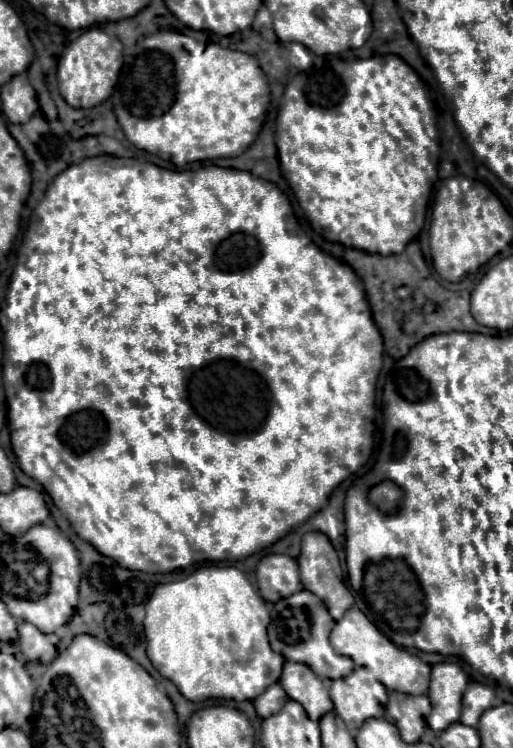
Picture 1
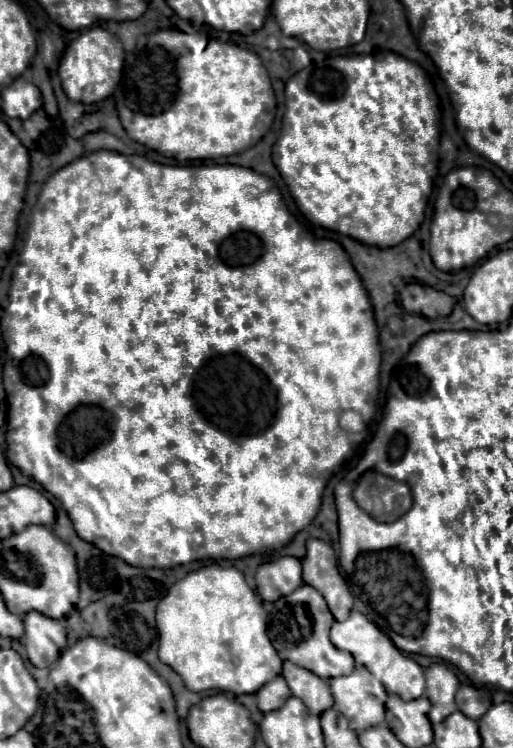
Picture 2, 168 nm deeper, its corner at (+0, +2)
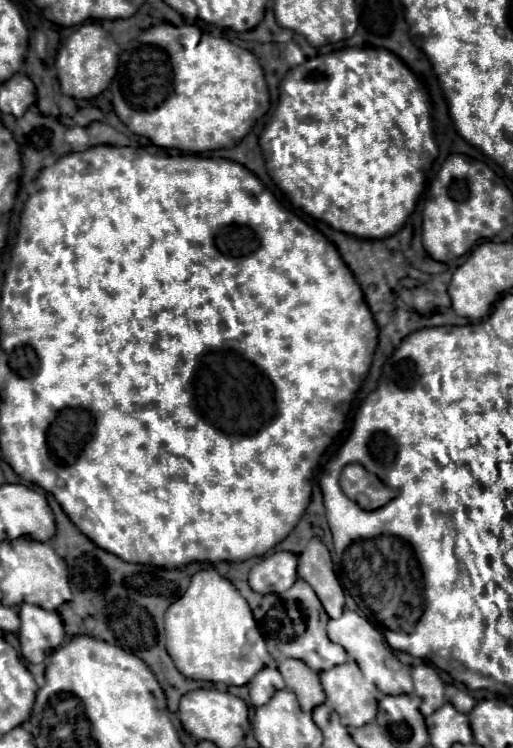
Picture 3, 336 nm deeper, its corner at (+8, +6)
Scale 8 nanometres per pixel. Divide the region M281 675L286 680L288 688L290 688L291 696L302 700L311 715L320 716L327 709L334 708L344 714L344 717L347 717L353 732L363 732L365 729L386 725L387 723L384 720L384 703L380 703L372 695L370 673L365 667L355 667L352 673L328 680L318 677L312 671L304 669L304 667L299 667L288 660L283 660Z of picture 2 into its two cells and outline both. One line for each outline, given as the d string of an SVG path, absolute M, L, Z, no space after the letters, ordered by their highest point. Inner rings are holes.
M283 660L281 675L290 688L291 696L302 700L311 715L320 716L327 709L333 708L333 695L328 679L318 677L312 671L288 660Z
M355 667L352 673L329 679L333 708L344 714L353 732L386 725L384 703L370 689L370 673L365 667Z

